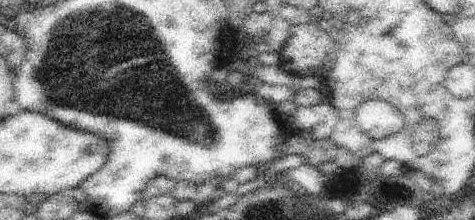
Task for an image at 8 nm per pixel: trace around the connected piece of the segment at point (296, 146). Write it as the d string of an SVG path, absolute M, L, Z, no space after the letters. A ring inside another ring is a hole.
M289 134L285 140L285 153L304 157L305 163L326 169L330 161L335 161L337 145L331 138L312 140L298 135Z

